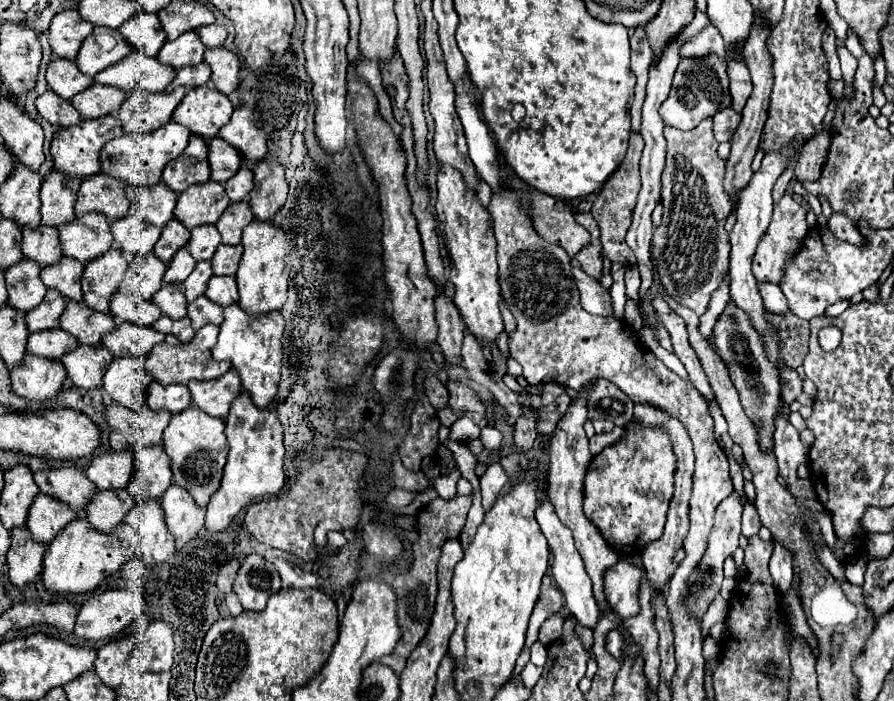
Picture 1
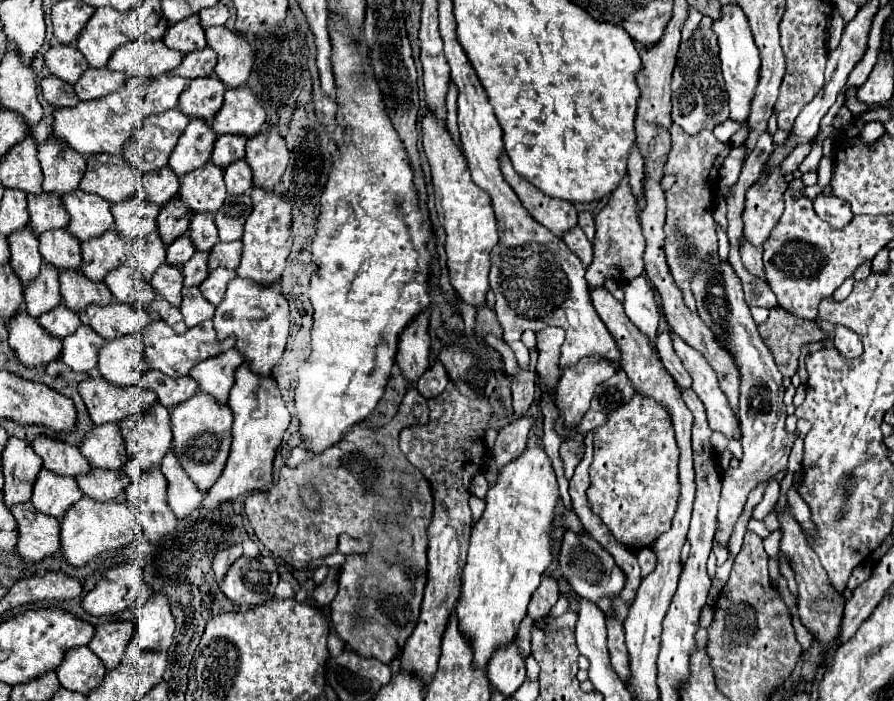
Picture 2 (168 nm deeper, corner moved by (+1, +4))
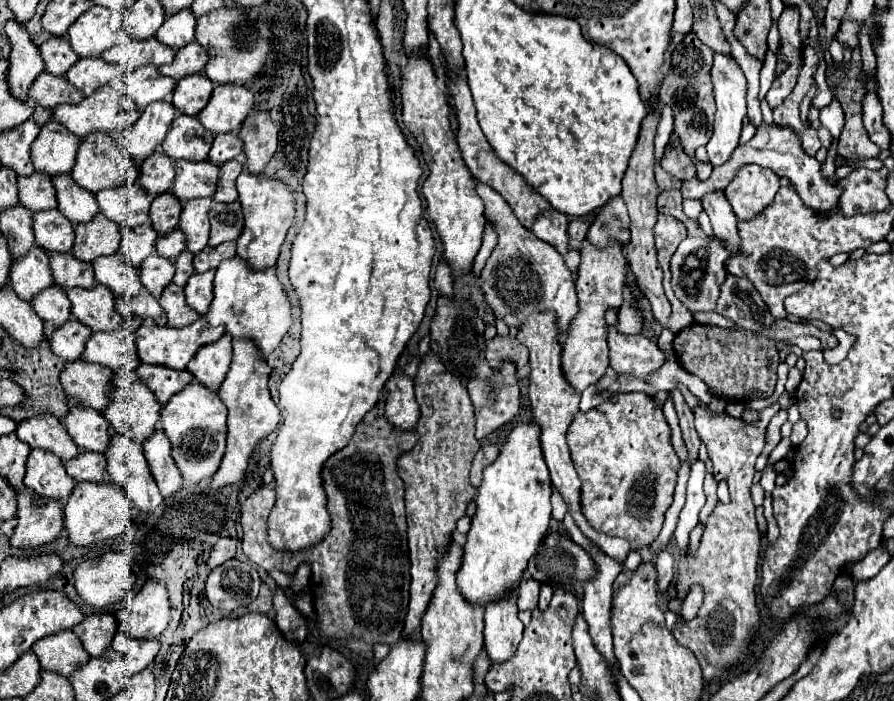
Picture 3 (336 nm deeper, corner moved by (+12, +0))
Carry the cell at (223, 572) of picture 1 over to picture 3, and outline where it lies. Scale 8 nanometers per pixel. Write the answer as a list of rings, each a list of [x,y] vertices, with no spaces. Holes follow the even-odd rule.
[[[221,538],[211,551],[211,556],[207,560],[207,568],[215,568],[223,562],[227,562],[229,558],[233,558],[236,554],[235,542],[231,538]]]

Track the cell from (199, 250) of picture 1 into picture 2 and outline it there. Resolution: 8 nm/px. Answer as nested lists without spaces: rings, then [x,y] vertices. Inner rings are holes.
[[[200,212],[192,216],[188,236],[194,242],[196,250],[200,252],[210,252],[212,246],[218,242],[216,234],[216,224],[214,224],[214,214],[212,212]]]

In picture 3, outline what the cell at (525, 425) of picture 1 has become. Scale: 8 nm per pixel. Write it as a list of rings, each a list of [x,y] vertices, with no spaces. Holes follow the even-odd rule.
[[[495,336],[487,342],[487,362],[491,368],[497,368],[503,360],[513,360],[517,368],[523,368],[529,362],[527,348],[513,336]]]

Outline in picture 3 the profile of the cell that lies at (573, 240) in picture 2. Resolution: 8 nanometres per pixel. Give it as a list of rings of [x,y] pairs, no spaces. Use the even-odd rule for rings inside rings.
[[[549,208],[545,212],[541,212],[533,226],[531,226],[531,232],[539,238],[539,240],[545,240],[547,244],[551,244],[553,248],[557,248],[559,254],[567,254],[569,252],[569,238],[567,238],[567,216]]]

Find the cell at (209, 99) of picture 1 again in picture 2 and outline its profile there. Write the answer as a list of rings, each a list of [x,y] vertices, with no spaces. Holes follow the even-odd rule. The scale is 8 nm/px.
[[[216,76],[192,80],[180,96],[180,110],[190,118],[212,122],[224,102],[224,84]]]

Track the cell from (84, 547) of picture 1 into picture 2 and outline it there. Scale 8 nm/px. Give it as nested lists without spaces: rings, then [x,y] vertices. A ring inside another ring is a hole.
[[[78,500],[70,506],[70,510],[62,516],[60,522],[60,544],[62,544],[62,558],[72,568],[88,566],[92,560],[96,560],[102,552],[122,548],[130,544],[140,532],[140,524],[134,516],[134,512],[124,502],[110,502],[110,504],[98,504],[96,500]]]

